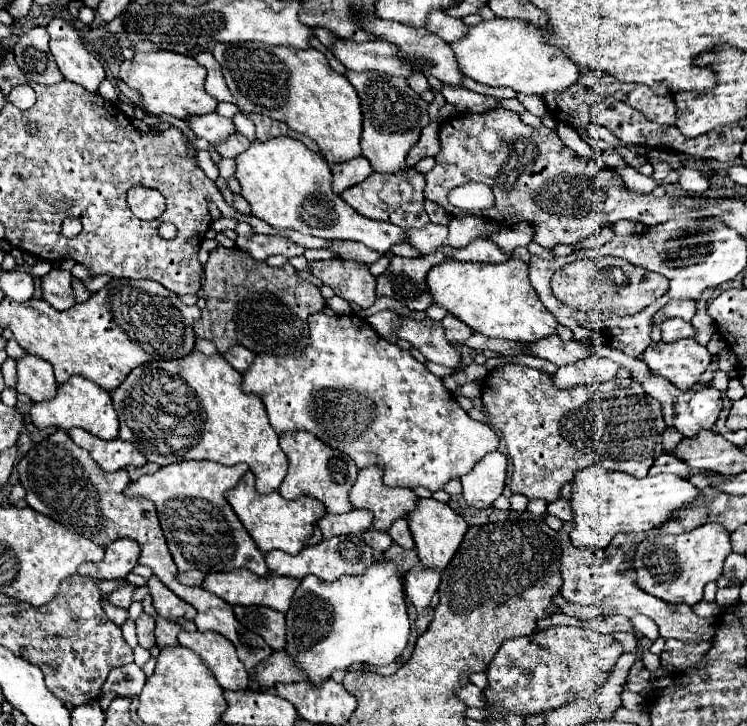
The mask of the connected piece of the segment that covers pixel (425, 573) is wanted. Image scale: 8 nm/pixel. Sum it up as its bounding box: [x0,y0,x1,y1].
[403,568,441,614]

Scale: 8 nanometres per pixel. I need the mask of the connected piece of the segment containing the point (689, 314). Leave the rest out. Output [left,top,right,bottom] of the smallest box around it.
[653,300,697,324]

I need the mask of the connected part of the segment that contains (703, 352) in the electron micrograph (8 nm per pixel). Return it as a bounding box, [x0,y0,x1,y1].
[643,338,711,390]

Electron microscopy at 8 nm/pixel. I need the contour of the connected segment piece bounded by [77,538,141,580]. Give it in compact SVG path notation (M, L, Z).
M121 538L105 548L105 558L101 562L85 562L79 566L77 574L95 580L121 580L137 564L141 548L131 538Z

